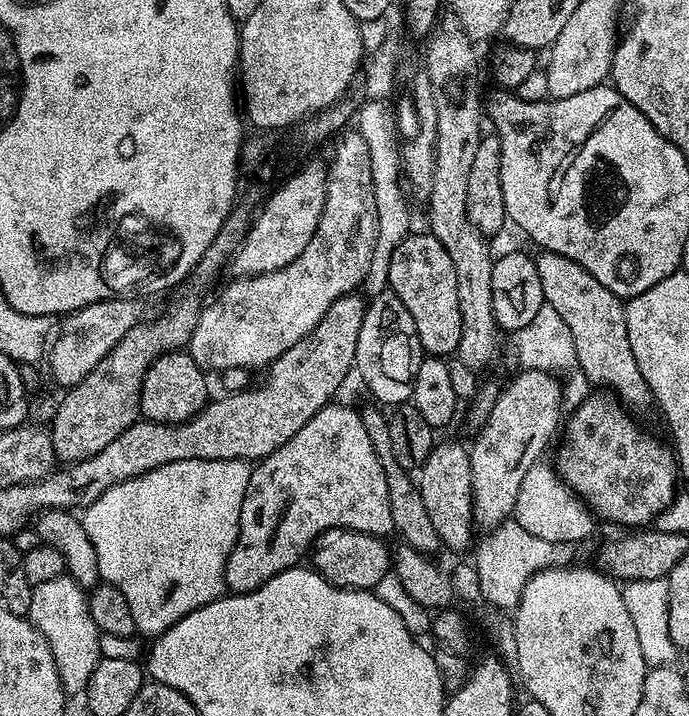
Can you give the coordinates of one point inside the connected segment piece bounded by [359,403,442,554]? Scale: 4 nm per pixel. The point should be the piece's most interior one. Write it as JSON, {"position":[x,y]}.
{"position":[408,513]}

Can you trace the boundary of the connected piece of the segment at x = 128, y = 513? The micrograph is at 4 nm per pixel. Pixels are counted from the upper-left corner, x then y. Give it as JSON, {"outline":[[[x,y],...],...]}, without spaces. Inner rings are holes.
{"outline":[[[179,460],[110,486],[83,509],[82,523],[97,555],[99,579],[122,590],[142,637],[160,636],[174,622],[225,595],[224,571],[240,533],[242,498],[253,465],[247,460]]]}

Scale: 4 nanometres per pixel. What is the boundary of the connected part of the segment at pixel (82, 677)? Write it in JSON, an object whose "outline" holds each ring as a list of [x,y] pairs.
{"outline":[[[65,574],[58,578],[50,578],[50,582],[42,582],[32,589],[30,610],[27,619],[31,620],[36,631],[46,638],[50,646],[50,654],[54,654],[54,666],[58,666],[60,687],[65,693],[87,693],[90,674],[94,674],[94,666],[101,660],[100,631],[90,618],[88,596],[78,581]]]}

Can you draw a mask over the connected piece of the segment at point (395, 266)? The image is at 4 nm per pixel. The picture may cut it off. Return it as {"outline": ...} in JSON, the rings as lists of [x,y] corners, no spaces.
{"outline":[[[427,231],[409,234],[394,250],[390,258],[390,278],[388,287],[398,298],[402,298],[402,306],[410,310],[410,318],[414,318],[414,330],[418,330],[420,344],[428,356],[448,358],[455,353],[458,342],[462,338],[462,310],[458,302],[458,278],[454,270],[454,262],[450,262],[450,254],[446,254],[446,246],[438,242],[438,238]]]}

